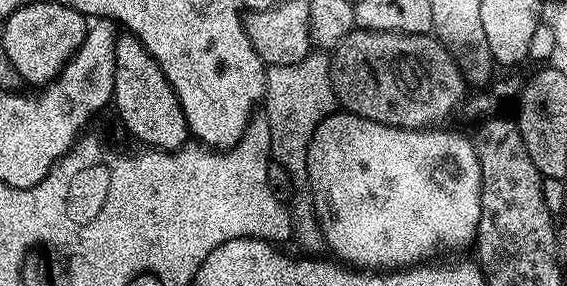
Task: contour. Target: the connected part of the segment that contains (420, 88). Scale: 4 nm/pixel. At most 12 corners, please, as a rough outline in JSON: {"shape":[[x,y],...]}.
{"shape":[[355,29],[333,51],[337,101],[409,130],[468,94],[430,34]]}

